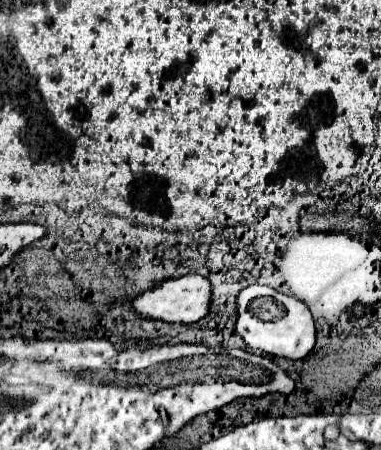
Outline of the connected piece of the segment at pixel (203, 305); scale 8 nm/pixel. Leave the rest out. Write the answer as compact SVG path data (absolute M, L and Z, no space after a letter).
M192 273L192 275L180 277L180 279L164 279L162 283L154 285L152 289L138 293L136 297L130 299L130 309L136 311L138 315L168 321L168 323L176 323L176 321L178 323L196 323L198 319L202 319L208 313L210 297L212 297L212 289L210 289L208 279Z

